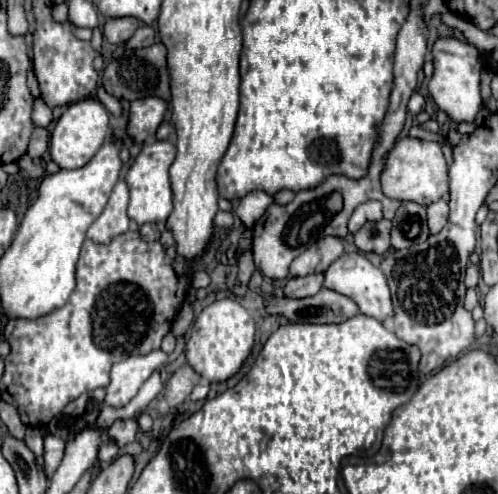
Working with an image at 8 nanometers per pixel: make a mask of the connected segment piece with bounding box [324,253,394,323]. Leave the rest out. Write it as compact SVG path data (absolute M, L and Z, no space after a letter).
M348 253L348 255L342 255L340 259L336 259L328 267L328 271L324 273L324 287L334 289L340 295L350 297L358 305L360 313L370 315L370 317L374 317L382 323L386 319L394 317L394 307L392 307L392 295L390 295L388 281L384 279L384 273L366 259L364 253Z

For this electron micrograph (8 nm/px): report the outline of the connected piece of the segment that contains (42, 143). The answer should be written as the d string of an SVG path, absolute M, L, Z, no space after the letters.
M36 127L36 129L32 131L32 137L30 137L28 155L30 155L32 159L42 157L42 153L46 151L46 147L48 147L48 131L42 129L42 127Z

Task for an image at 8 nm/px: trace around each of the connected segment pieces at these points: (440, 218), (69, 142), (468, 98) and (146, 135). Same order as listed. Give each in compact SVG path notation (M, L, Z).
M438 199L432 205L428 205L428 227L430 233L438 233L448 221L448 201L446 199Z
M82 99L82 101L70 103L54 125L54 131L50 137L50 155L54 163L58 163L62 169L82 167L94 157L94 153L106 141L106 135L108 135L108 111L100 101Z
M438 39L434 43L434 75L428 83L430 95L434 103L452 119L454 123L474 123L476 115L482 109L482 99L480 99L480 71L482 71L482 61L480 61L480 51L458 39Z
M156 95L132 101L130 123L128 123L130 137L134 137L136 141L152 139L158 125L164 121L166 111L168 111L168 101Z

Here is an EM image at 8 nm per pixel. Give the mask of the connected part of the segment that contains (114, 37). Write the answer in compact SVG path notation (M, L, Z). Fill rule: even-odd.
M132 17L108 19L104 25L104 37L110 43L126 43L136 29L138 29L138 19L132 19Z

